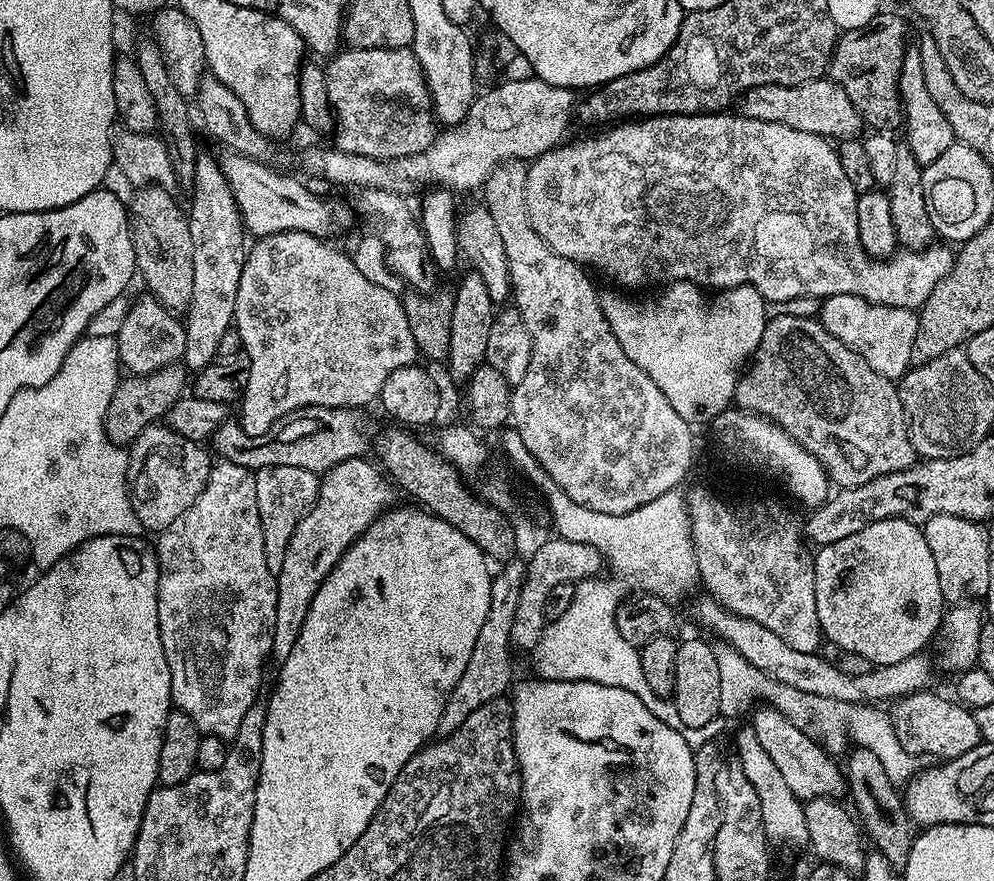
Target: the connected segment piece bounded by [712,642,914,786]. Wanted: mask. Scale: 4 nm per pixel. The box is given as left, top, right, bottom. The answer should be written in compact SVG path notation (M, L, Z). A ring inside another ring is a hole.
M716 642L712 644L714 658L718 658L718 682L720 683L720 716L736 716L751 700L760 699L767 707L778 710L798 730L809 732L817 741L822 742L823 747L829 753L837 754L845 751L844 743L848 736L855 747L870 750L870 754L876 755L878 762L886 766L893 784L897 786L907 785L914 775L914 757L907 752L898 738L898 734L892 725L891 715L883 712L880 706L853 706L846 702L838 702L834 698L818 698L818 694L806 694L794 686L786 686L786 682L778 682L770 678L758 666L746 662L738 650L734 650L729 644Z

